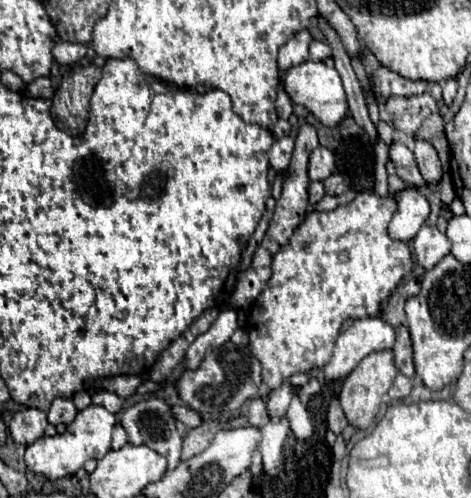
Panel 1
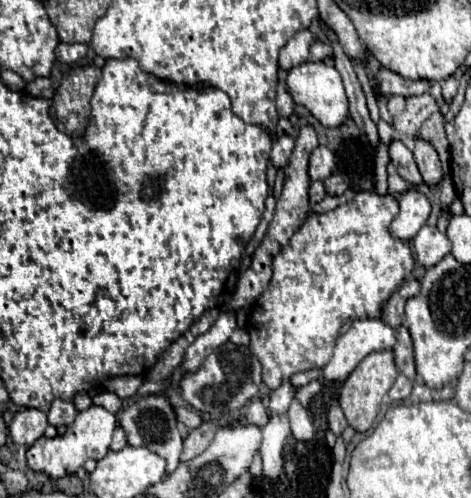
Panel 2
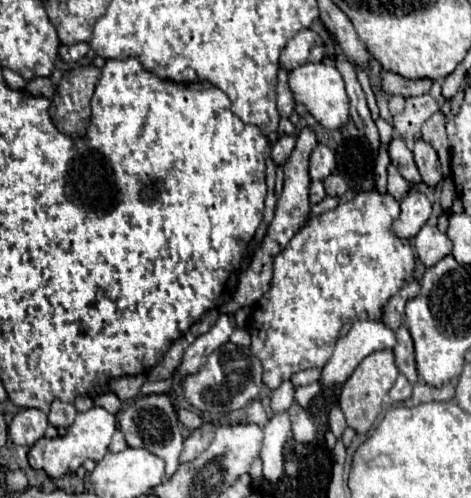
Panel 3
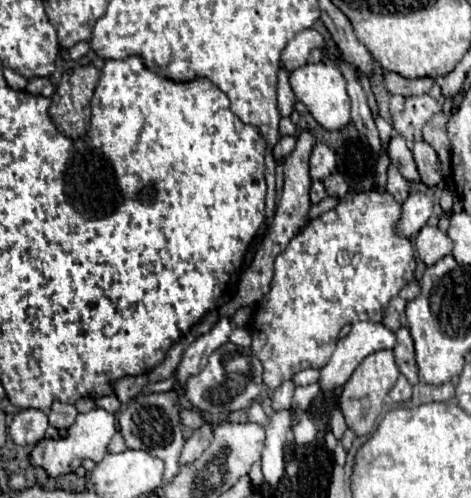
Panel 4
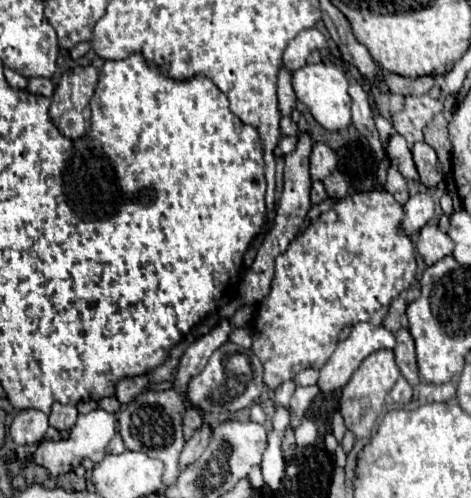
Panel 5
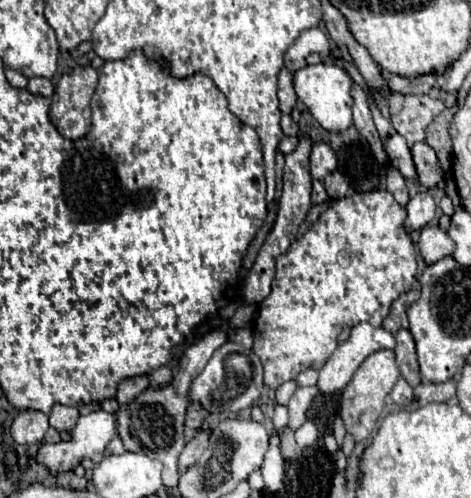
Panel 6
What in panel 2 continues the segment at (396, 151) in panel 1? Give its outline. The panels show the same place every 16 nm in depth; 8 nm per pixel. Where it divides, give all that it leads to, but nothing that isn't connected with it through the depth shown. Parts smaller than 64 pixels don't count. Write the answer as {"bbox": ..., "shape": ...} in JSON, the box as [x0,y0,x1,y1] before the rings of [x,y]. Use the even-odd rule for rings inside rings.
{"bbox":[388,140,422,184],"shape":[[[392,140],[388,152],[390,152],[392,164],[398,168],[398,174],[400,174],[408,184],[422,184],[422,176],[420,176],[420,172],[418,172],[418,168],[416,168],[414,156],[412,156],[412,152],[404,146],[404,142]]]}

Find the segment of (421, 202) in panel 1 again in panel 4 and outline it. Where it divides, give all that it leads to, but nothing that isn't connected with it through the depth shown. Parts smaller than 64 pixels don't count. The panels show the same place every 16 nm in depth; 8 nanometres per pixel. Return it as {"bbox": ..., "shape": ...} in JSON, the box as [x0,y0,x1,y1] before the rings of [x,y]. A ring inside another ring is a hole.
{"bbox":[398,192,434,236],"shape":[[[422,192],[408,196],[408,200],[402,204],[402,220],[398,224],[398,232],[404,236],[420,232],[420,228],[430,220],[432,212],[434,212],[434,202],[430,196]]]}

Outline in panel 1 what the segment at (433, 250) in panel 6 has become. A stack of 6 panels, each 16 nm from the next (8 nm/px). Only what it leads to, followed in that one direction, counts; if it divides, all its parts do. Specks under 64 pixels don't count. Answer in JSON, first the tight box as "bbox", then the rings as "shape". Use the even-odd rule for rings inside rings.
{"bbox":[412,226,452,270],"shape":[[[422,226],[412,242],[414,242],[416,262],[424,270],[436,266],[446,254],[450,254],[450,246],[452,246],[446,234],[438,232],[436,226]]]}

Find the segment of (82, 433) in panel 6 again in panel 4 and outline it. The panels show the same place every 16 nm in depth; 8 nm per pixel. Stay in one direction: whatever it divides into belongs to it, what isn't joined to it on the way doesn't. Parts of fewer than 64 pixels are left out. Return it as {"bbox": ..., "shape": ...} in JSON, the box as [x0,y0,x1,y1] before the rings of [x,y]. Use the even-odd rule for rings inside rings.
{"bbox":[30,408,116,478],"shape":[[[96,408],[96,410],[90,410],[88,414],[78,414],[78,418],[76,418],[74,426],[68,430],[66,438],[40,440],[34,448],[34,452],[30,454],[30,460],[32,460],[32,464],[42,466],[52,478],[56,478],[60,474],[74,472],[74,468],[78,468],[82,464],[82,460],[86,460],[86,458],[90,458],[92,462],[100,462],[106,456],[106,446],[110,444],[110,438],[114,436],[114,432],[116,432],[116,416],[102,408]]]}

